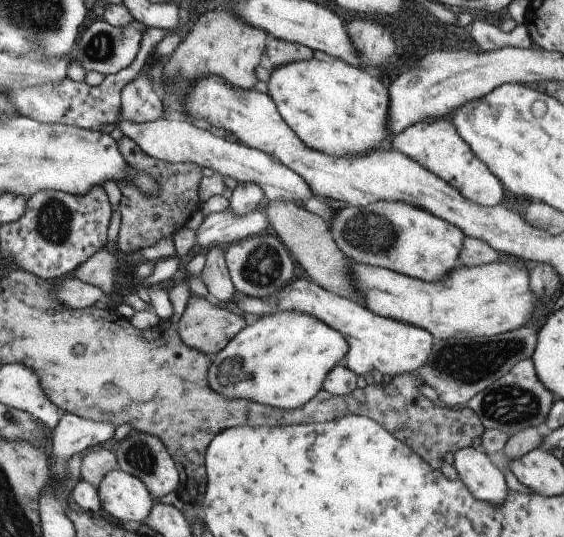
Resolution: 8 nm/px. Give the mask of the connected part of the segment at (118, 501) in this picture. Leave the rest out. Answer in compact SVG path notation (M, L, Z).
M118 467L101 478L96 492L100 507L118 521L141 521L153 505L152 497L141 481Z

